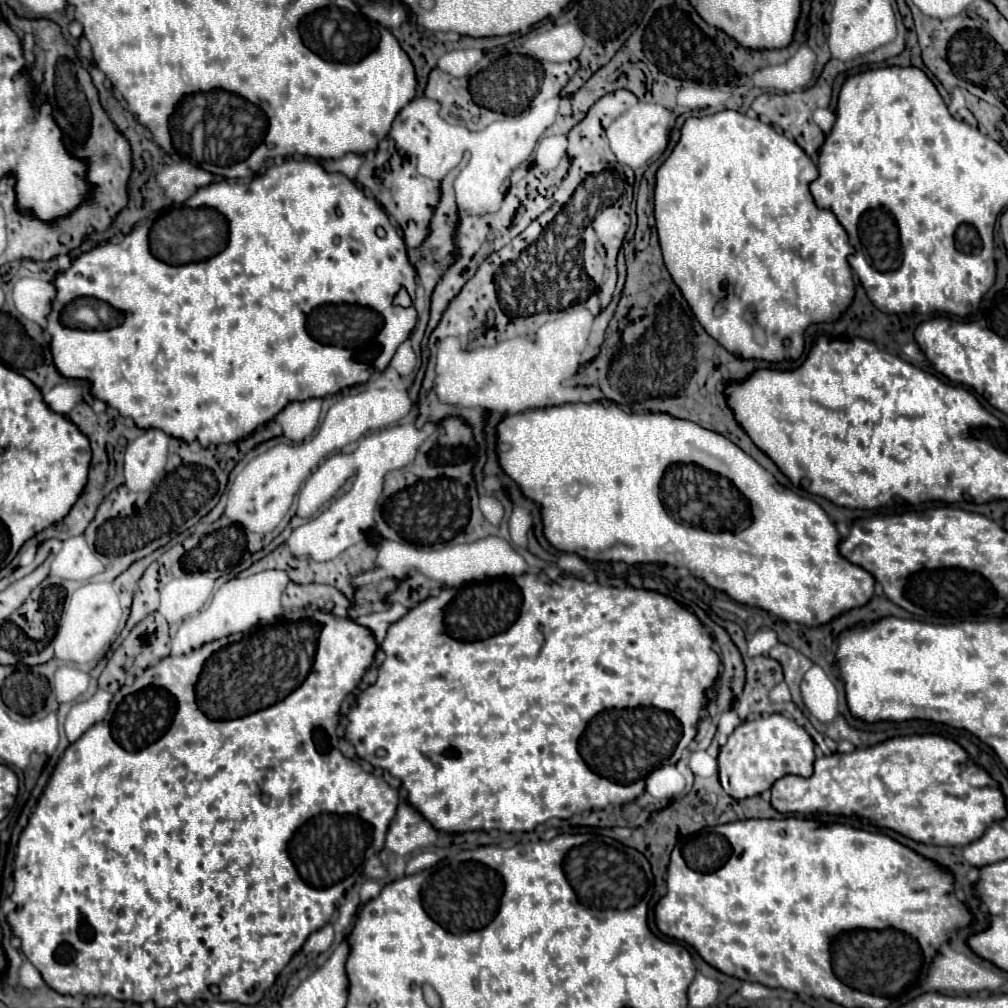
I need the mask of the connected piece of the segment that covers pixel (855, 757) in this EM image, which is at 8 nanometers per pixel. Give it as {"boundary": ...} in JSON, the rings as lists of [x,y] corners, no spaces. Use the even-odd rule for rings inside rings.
{"boundary":[[[940,735],[896,737],[864,751],[816,759],[812,777],[786,775],[778,779],[770,789],[770,803],[778,813],[858,815],[918,843],[964,847],[988,825],[1006,817],[1000,785],[984,769],[966,765],[966,757],[960,745]]]}

